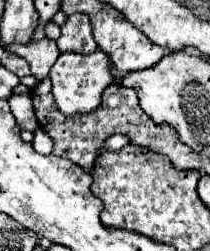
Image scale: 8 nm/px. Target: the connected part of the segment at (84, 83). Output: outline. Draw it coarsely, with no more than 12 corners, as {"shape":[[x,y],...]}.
{"shape":[[63,52],[49,78],[63,114],[93,112],[113,82],[109,58]]}

